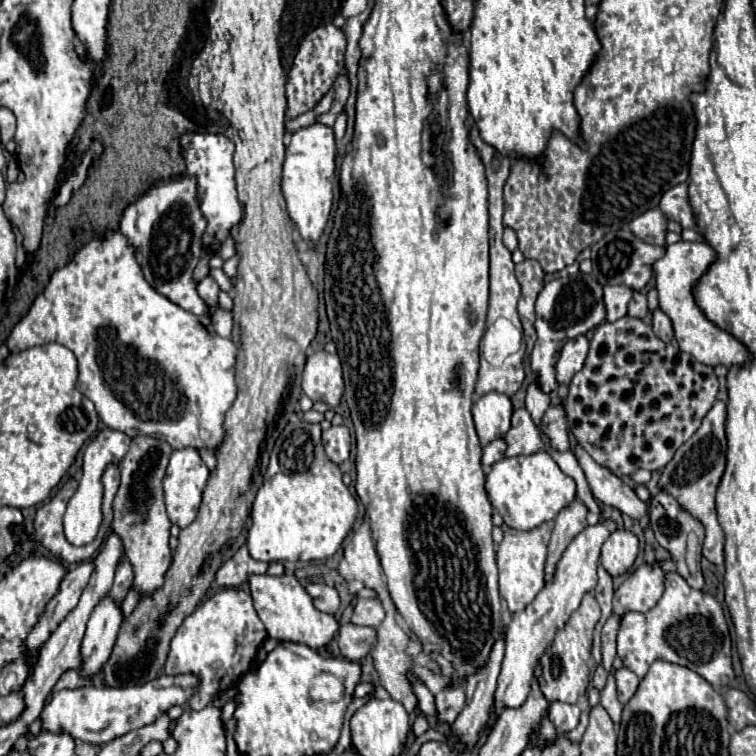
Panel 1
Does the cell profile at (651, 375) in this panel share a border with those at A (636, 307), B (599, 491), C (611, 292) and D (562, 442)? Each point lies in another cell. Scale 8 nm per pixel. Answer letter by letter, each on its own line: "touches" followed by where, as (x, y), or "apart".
A: touches (636, 317)
B: touches (598, 462)
C: touches (616, 319)
D: touches (565, 416)

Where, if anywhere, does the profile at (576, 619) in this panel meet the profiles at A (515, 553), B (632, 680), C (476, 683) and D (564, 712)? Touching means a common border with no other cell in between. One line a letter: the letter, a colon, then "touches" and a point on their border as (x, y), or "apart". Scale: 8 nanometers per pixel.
A: apart
B: apart
C: apart
D: touches (564, 701)

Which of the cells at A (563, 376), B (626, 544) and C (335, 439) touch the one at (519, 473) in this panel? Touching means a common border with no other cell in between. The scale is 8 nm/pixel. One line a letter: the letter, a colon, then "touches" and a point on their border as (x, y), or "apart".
A: apart
B: apart
C: apart

